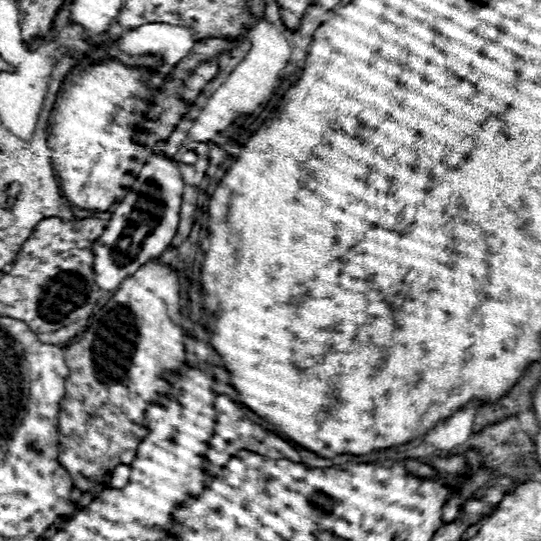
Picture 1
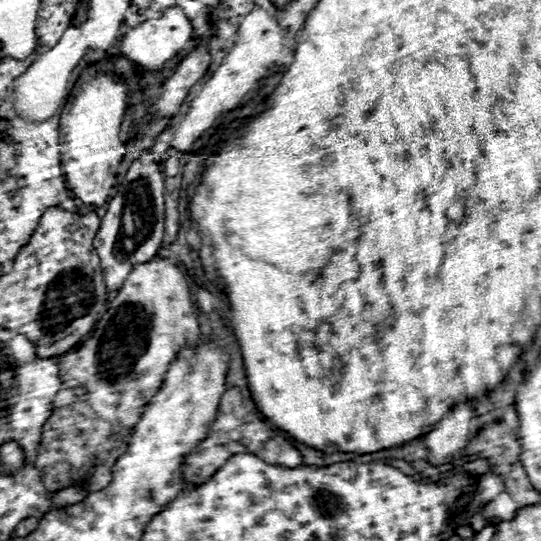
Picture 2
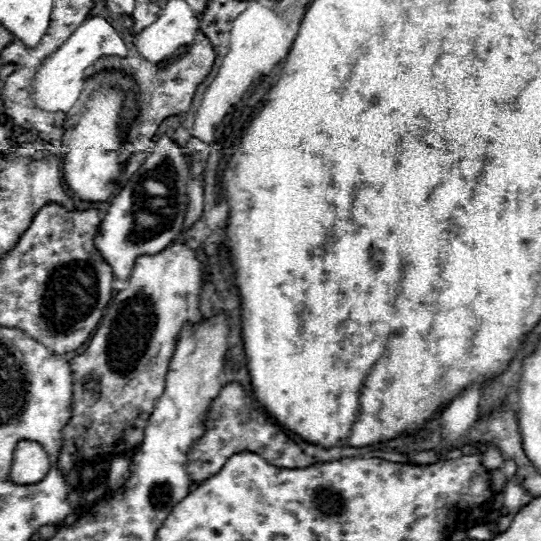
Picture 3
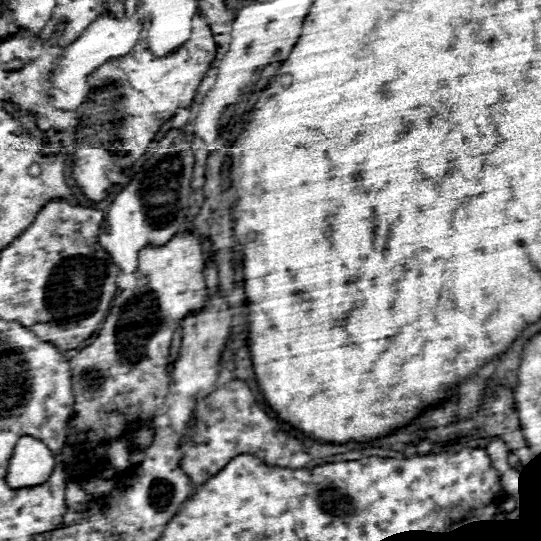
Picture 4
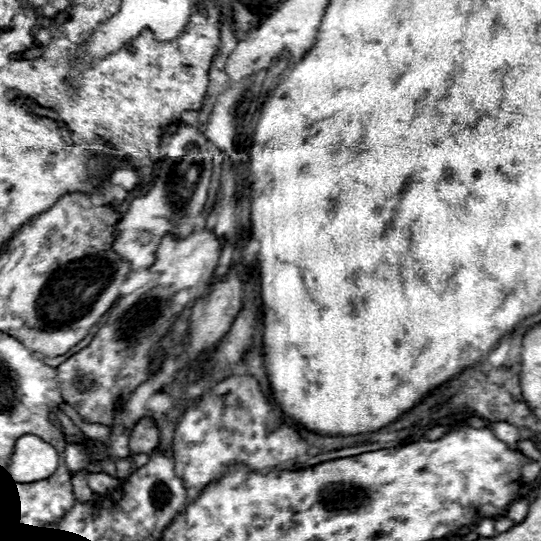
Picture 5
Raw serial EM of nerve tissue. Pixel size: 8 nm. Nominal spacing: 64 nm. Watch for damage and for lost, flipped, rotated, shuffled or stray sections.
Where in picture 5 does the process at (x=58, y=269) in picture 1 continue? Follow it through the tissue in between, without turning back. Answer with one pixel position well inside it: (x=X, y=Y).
(x=48, y=279)

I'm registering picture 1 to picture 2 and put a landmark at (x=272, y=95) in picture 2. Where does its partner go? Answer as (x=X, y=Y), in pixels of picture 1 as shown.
(x=284, y=100)

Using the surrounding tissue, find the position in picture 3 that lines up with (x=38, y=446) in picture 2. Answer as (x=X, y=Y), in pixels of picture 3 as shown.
(x=54, y=450)

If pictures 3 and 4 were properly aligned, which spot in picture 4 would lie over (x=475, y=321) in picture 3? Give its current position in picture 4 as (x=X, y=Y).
(x=475, y=321)

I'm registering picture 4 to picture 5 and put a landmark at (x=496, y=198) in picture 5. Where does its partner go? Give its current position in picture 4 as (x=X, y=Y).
(x=501, y=194)

